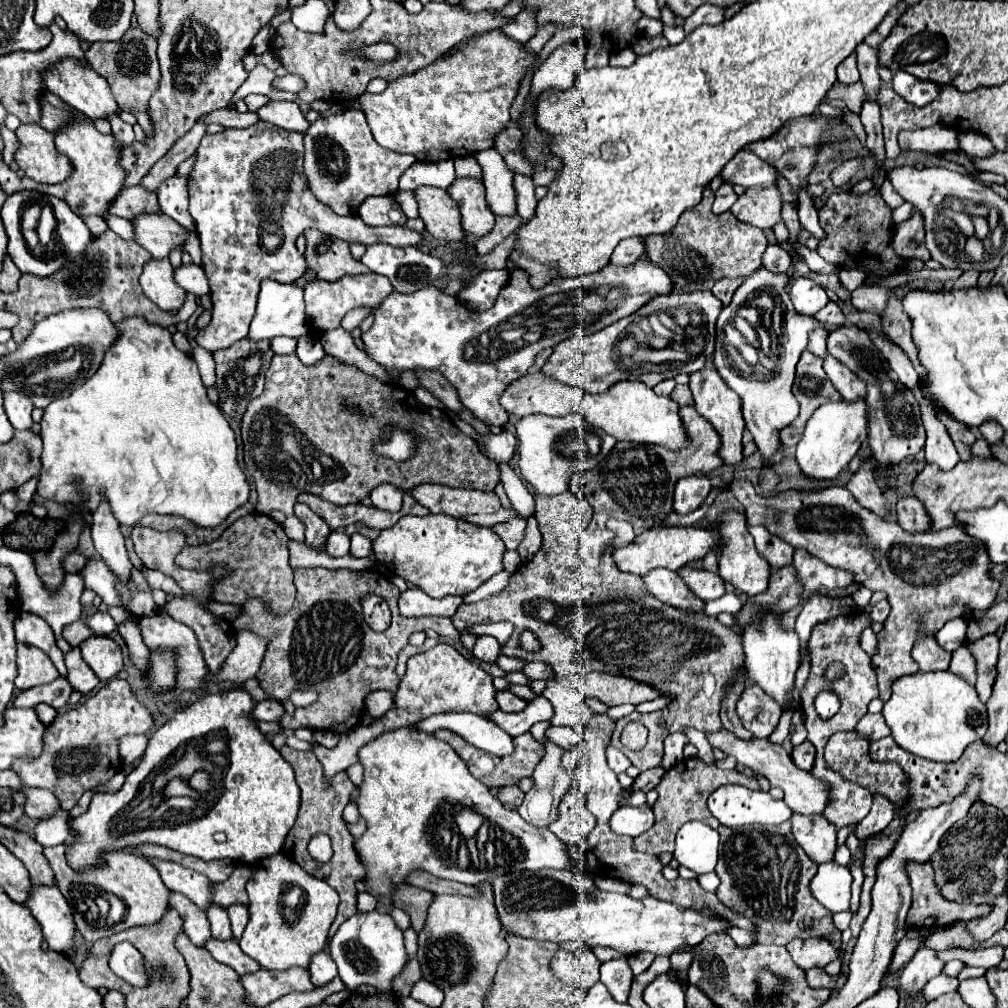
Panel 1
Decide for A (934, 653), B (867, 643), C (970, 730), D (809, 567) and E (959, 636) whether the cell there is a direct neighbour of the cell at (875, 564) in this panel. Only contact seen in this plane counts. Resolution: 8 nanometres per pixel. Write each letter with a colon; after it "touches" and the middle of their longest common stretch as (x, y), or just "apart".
A: touches (912, 657)
B: touches (877, 646)
C: touches (896, 681)
D: touches (827, 562)
E: touches (947, 621)

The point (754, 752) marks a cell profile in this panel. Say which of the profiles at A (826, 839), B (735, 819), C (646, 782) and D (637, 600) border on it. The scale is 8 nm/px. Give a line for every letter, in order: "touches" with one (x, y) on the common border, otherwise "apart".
A: touches (806, 815)
B: touches (787, 805)
C: apart
D: touches (713, 732)

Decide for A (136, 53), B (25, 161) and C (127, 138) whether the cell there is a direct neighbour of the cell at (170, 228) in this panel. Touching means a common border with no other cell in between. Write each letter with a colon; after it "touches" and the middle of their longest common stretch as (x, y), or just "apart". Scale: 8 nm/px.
A: apart
B: apart
C: apart

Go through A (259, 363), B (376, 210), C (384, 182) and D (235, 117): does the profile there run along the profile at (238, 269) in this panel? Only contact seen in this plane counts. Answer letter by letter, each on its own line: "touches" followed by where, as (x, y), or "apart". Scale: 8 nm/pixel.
A: touches (230, 345)
B: touches (371, 225)
C: touches (311, 188)
D: touches (244, 127)

